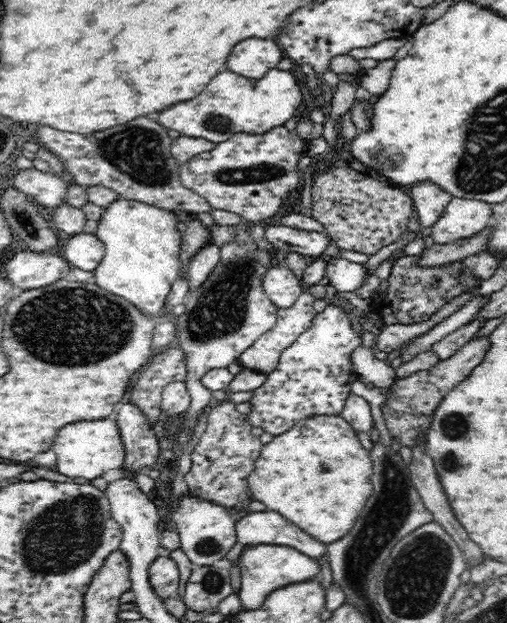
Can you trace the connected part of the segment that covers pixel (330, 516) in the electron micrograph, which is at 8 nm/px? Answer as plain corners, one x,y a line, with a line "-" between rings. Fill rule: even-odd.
312,416
296,423
288,432
285,432
280,436
275,436
273,441
264,445
261,448
260,456
256,459
254,470
250,473
250,476
248,476
246,481
251,496
260,502
263,502
268,511
274,510
274,512
282,514
284,518
288,518
290,522
294,522
296,526
300,526
304,532
308,532
312,538
315,538
325,545
329,545
331,542
336,542
343,536
346,536
346,534
350,532
350,528
354,526
354,522
356,522
360,510
364,508
368,496
372,494
372,482
370,482
372,472
372,459
369,457
368,451
362,447
362,444
358,440
358,435
356,434
356,431
352,429
350,423
346,422
341,416

